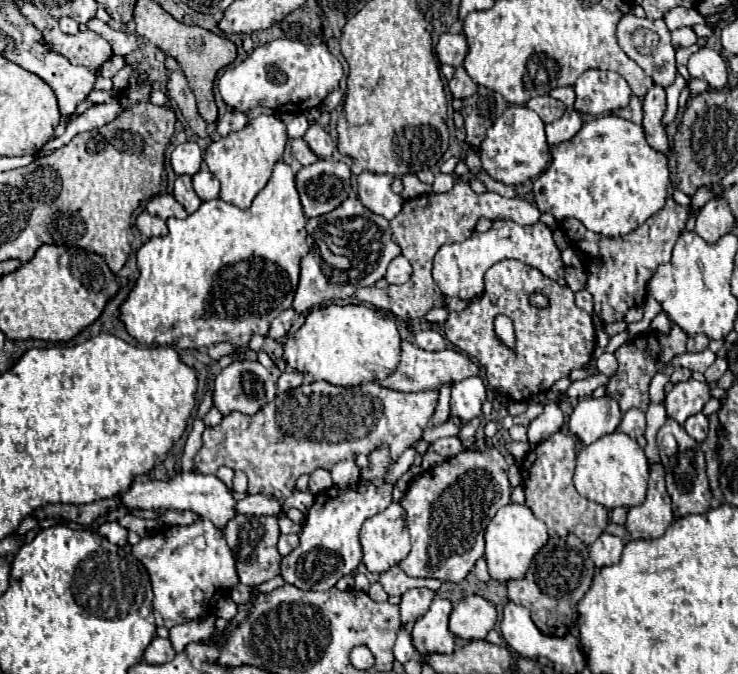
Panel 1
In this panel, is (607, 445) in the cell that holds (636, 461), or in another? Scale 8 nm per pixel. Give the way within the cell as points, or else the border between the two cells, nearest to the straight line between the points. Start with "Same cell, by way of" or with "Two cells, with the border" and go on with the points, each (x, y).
Same cell, by way of (622, 453)

